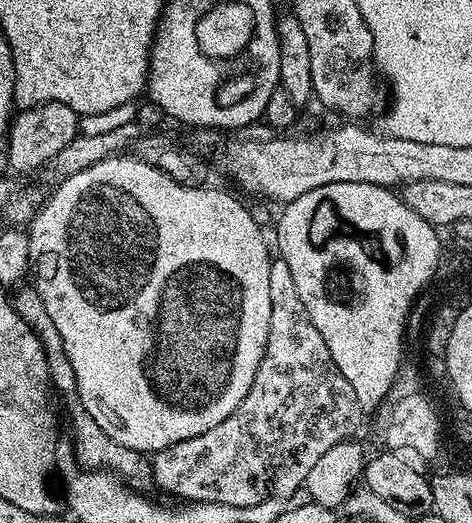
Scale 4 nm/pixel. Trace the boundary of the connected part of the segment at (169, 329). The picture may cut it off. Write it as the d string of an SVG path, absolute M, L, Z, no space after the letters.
M118 155L103 159L99 163L87 167L87 171L79 171L75 175L64 178L58 185L61 186L50 197L47 197L28 226L29 259L32 276L34 278L37 276L35 287L39 291L39 295L43 295L43 303L47 306L47 315L51 315L51 323L55 323L55 327L59 331L59 339L63 339L63 351L67 351L67 359L71 359L71 368L75 370L75 383L77 384L75 397L76 400L81 400L78 401L80 408L85 409L87 415L91 415L91 419L95 419L95 423L99 423L99 427L103 427L103 431L107 431L107 435L111 435L111 439L115 439L115 443L146 455L157 453L163 447L171 447L171 443L179 443L191 439L195 435L203 435L203 431L211 431L211 427L219 427L219 423L223 423L223 419L230 417L239 407L239 403L243 403L243 399L247 399L247 391L251 391L251 387L255 383L255 371L259 371L259 363L265 354L267 331L271 327L271 254L269 254L269 249L271 253L271 245L270 242L269 245L265 242L265 237L261 234L256 219L245 210L244 203L236 201L231 194L224 193L221 189L208 189L208 187L196 189L180 185L175 183L175 179L163 175L163 171L143 163L132 155Z

